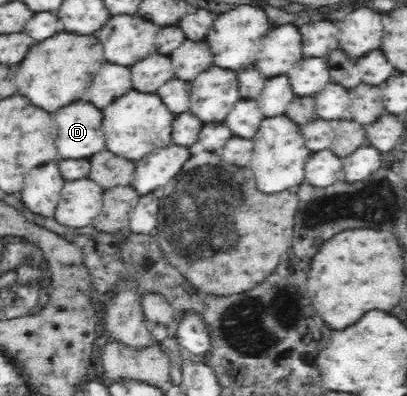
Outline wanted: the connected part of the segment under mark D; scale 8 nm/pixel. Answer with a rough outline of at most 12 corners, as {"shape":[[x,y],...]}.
{"shape":[[76,102],[54,112],[60,158],[104,150],[102,112]]}

